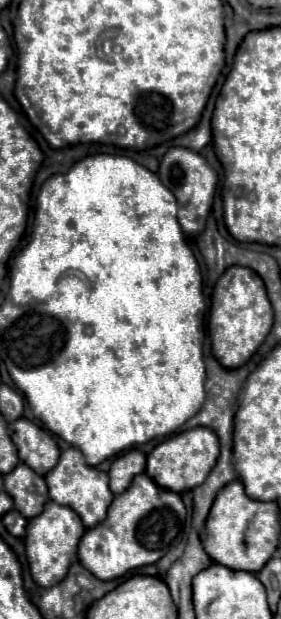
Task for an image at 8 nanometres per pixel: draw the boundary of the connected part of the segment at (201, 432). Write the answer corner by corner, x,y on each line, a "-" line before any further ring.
196,427
190,431
178,433
174,437
168,437
160,445
156,445
156,449
152,449
152,453
148,455
146,475
154,483
158,483
158,487
174,493
182,493
204,483
204,479
208,477
208,471
216,465
218,455
220,455
220,443
216,433
206,427

